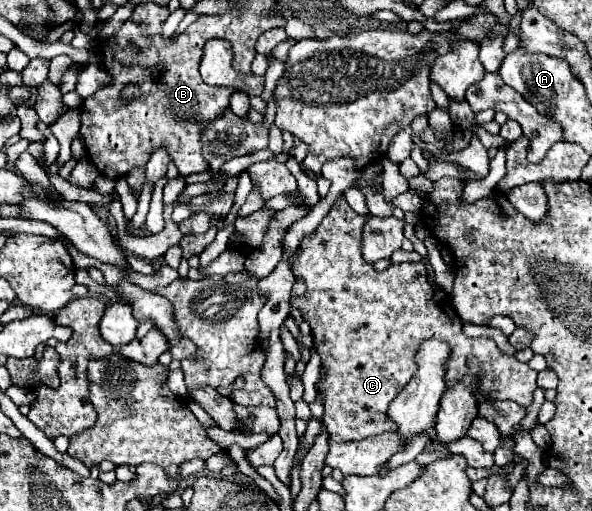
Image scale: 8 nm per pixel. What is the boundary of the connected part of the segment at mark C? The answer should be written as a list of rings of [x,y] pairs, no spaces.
[[[344,195],[336,199],[330,213],[322,219],[318,229],[300,241],[300,253],[292,263],[292,273],[296,279],[302,279],[306,292],[293,298],[293,306],[310,323],[313,335],[313,348],[322,357],[322,367],[326,369],[326,377],[318,385],[318,393],[324,397],[324,417],[322,423],[328,427],[332,441],[360,441],[372,435],[380,435],[386,431],[394,431],[394,421],[386,417],[390,401],[402,391],[404,385],[416,373],[416,351],[418,345],[426,339],[440,339],[452,347],[452,355],[448,361],[446,383],[454,385],[462,375],[478,375],[480,393],[492,395],[494,399],[512,399],[524,407],[532,403],[532,393],[536,385],[536,371],[532,371],[526,363],[520,363],[512,355],[500,353],[498,345],[486,337],[470,339],[462,333],[462,321],[450,305],[450,297],[436,285],[428,283],[424,261],[420,263],[398,263],[390,265],[384,271],[376,271],[372,263],[366,263],[362,257],[362,229],[368,219],[354,213],[346,203]]]

